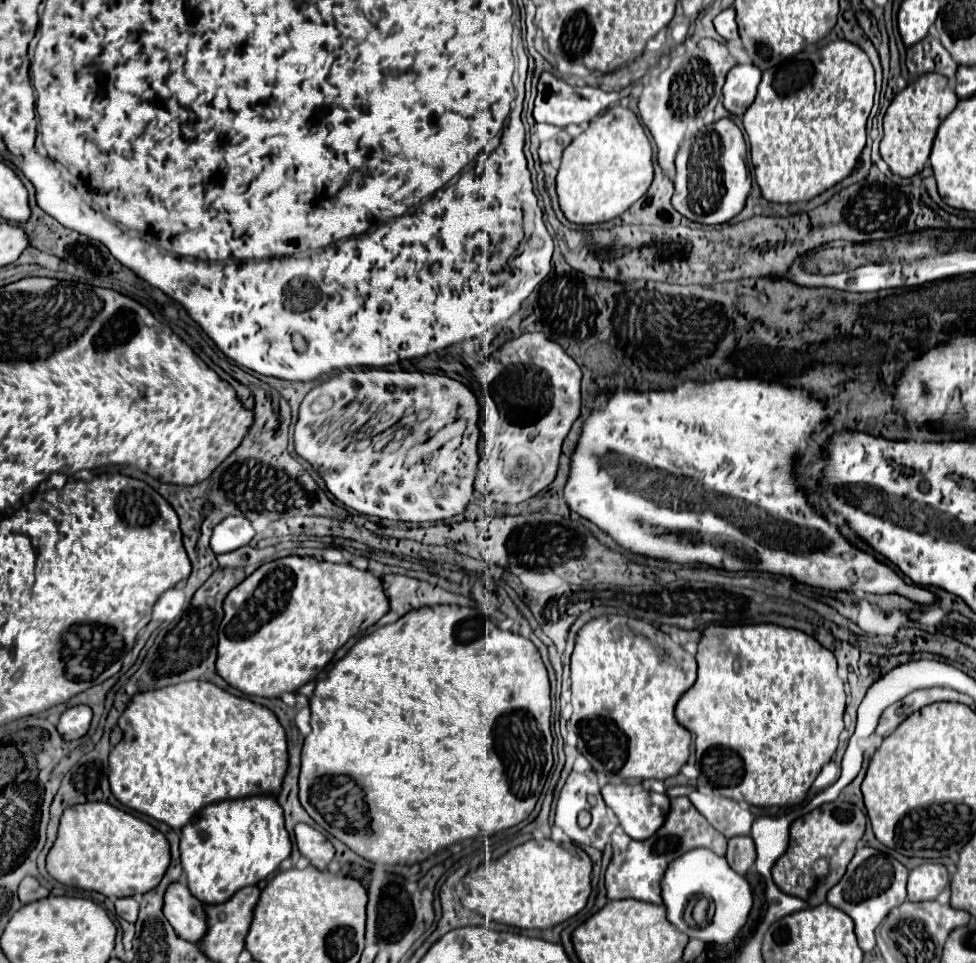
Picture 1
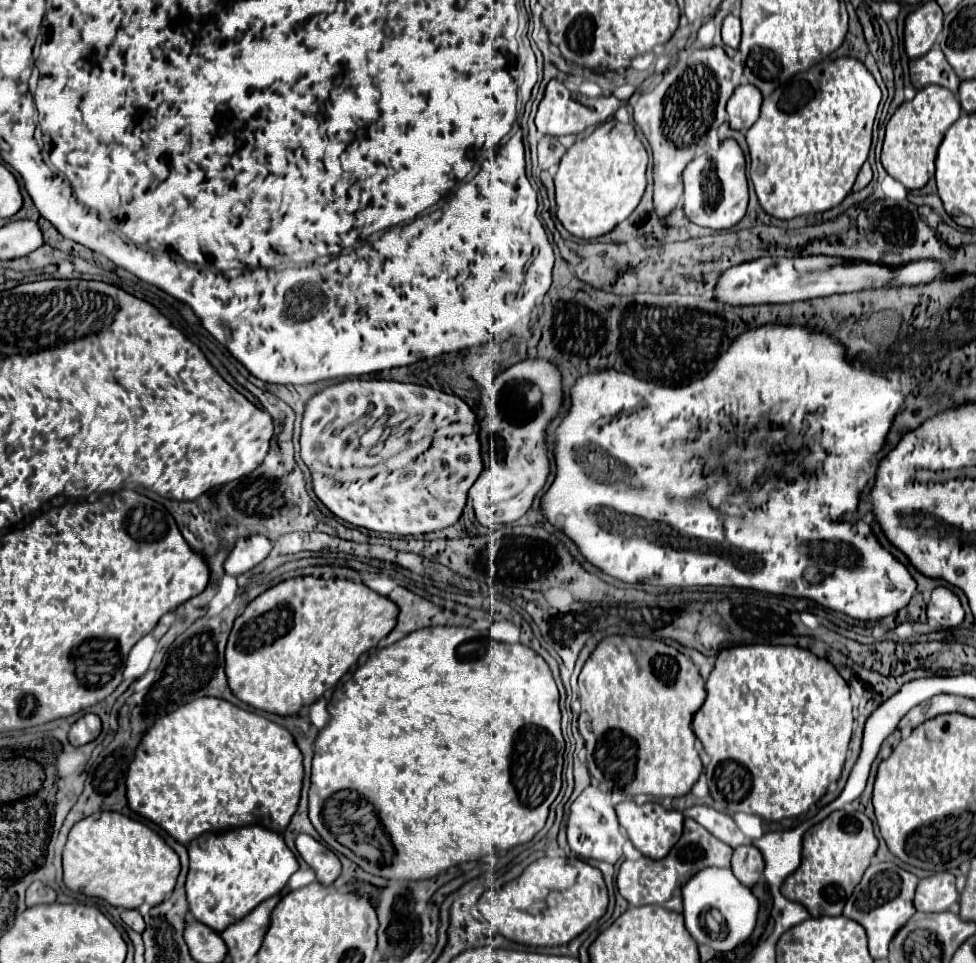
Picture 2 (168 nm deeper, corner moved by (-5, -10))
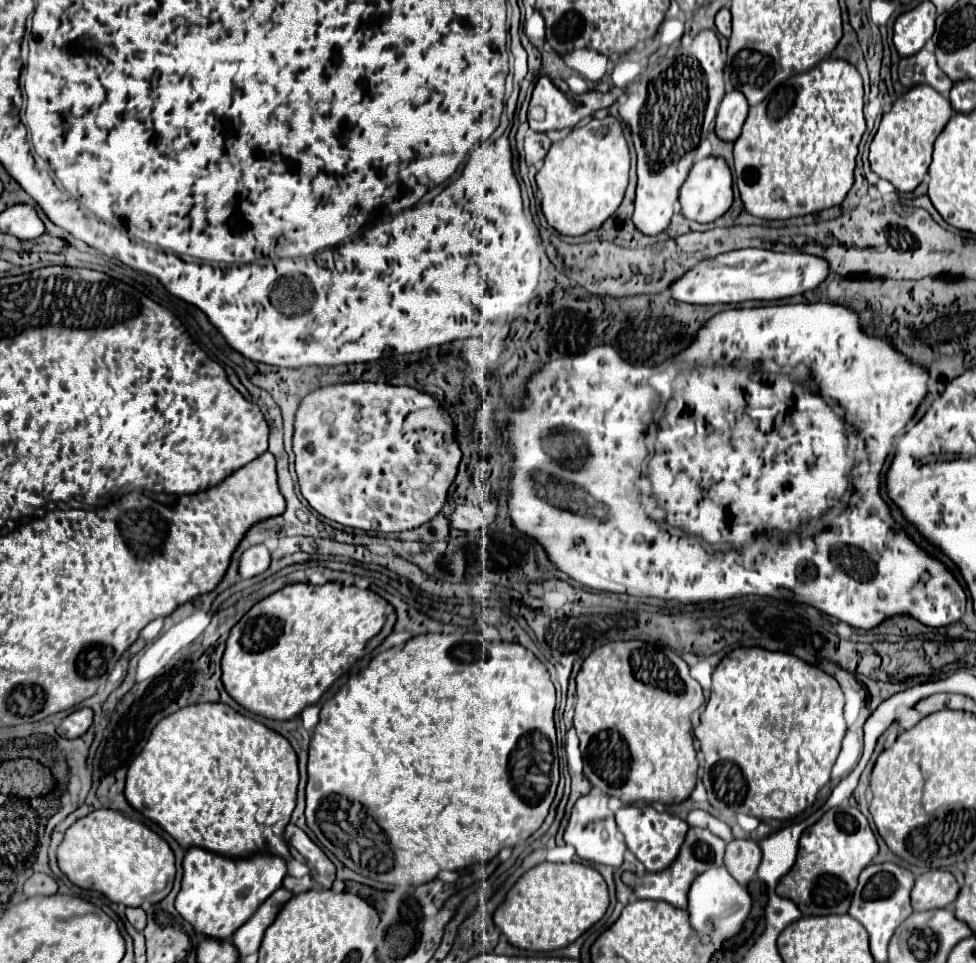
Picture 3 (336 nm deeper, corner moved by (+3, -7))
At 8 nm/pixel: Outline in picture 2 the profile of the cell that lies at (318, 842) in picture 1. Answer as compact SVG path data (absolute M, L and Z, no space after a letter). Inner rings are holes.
M305 833L297 835L295 845L303 861L317 873L317 881L323 885L333 885L333 881L341 873L341 861L337 859L337 855L329 847Z

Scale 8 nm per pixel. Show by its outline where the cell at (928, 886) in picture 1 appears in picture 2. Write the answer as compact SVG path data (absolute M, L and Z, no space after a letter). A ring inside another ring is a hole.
M943 871L919 881L915 893L915 909L925 913L947 911L957 899L959 893L955 889L955 875Z

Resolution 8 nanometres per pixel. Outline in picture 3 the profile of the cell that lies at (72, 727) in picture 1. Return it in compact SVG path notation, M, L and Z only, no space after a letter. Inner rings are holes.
M81 708L81 710L71 712L61 722L61 726L57 728L57 732L63 738L79 738L79 736L83 736L89 730L91 722L93 722L93 710L91 708Z

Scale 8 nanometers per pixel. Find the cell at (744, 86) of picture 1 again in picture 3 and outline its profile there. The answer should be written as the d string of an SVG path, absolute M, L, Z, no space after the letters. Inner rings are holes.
M739 90L727 92L717 112L717 126L715 126L717 136L729 142L735 142L741 134L741 126L747 118L747 112L749 112L749 102L745 94Z

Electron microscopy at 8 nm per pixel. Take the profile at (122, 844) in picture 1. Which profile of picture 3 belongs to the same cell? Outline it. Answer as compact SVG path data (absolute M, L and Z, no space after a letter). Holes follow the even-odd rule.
M95 810L67 828L57 850L57 862L75 886L101 892L123 906L161 902L171 892L175 878L175 856L169 844L145 824L117 810Z

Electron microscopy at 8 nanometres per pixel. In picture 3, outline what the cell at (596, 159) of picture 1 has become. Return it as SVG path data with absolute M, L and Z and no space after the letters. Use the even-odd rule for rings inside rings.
M607 116L603 120L593 118L587 124L573 128L563 140L553 142L549 154L545 156L543 168L535 176L539 192L543 194L541 208L547 222L565 236L581 236L589 230L599 228L621 206L629 184L629 168L631 168L631 154L621 130L621 122L617 118L613 116Z

